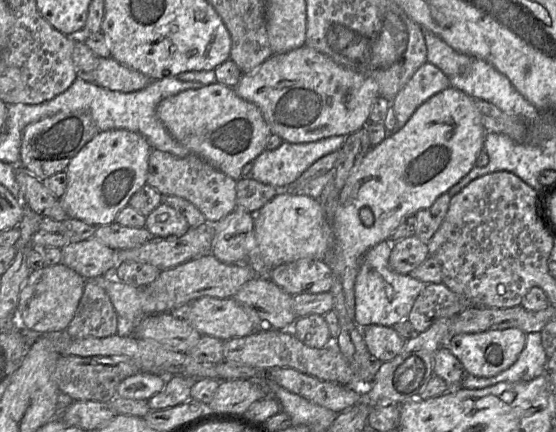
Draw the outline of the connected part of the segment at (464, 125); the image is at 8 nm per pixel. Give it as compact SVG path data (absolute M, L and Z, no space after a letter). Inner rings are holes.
M450 86L422 103L402 128L389 133L381 143L371 147L352 170L339 192L333 222L326 219L318 199L291 189L281 189L254 216L252 248L246 263L261 275L274 267L300 259L326 260L341 281L347 311L354 320L355 280L366 252L378 243L388 240L404 216L416 214L420 209L430 207L439 195L447 192L475 166L476 157L483 148L487 133L481 121L476 99L478 98ZM364 207L373 213L374 223L371 226L365 226L360 219L360 210Z

